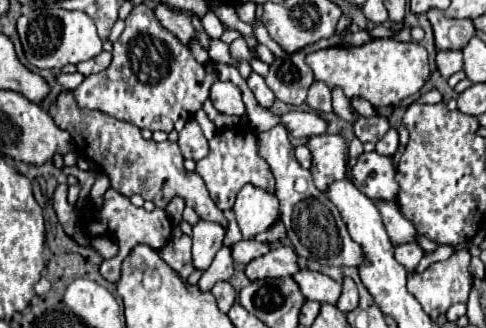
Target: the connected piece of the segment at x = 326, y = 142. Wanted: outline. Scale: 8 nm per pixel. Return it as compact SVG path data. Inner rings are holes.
M311 136L307 142L311 150L311 176L319 190L325 190L333 180L341 180L347 172L347 144L341 136Z

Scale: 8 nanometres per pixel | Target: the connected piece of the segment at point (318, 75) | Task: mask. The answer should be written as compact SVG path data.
M371 40L361 48L333 46L309 54L305 62L311 66L315 80L325 82L329 88L341 86L345 96L361 96L373 106L399 106L401 100L415 96L429 78L427 50L417 42L395 40Z

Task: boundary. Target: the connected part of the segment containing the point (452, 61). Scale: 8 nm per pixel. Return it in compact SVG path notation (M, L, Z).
M441 50L437 52L437 70L443 78L453 76L463 68L463 54L459 50Z

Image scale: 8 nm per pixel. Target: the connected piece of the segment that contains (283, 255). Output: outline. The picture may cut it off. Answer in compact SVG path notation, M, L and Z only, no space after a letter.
M273 246L271 252L265 256L259 256L251 260L245 268L245 274L249 280L261 280L261 278L283 278L283 276L295 276L299 272L297 254L289 246Z

